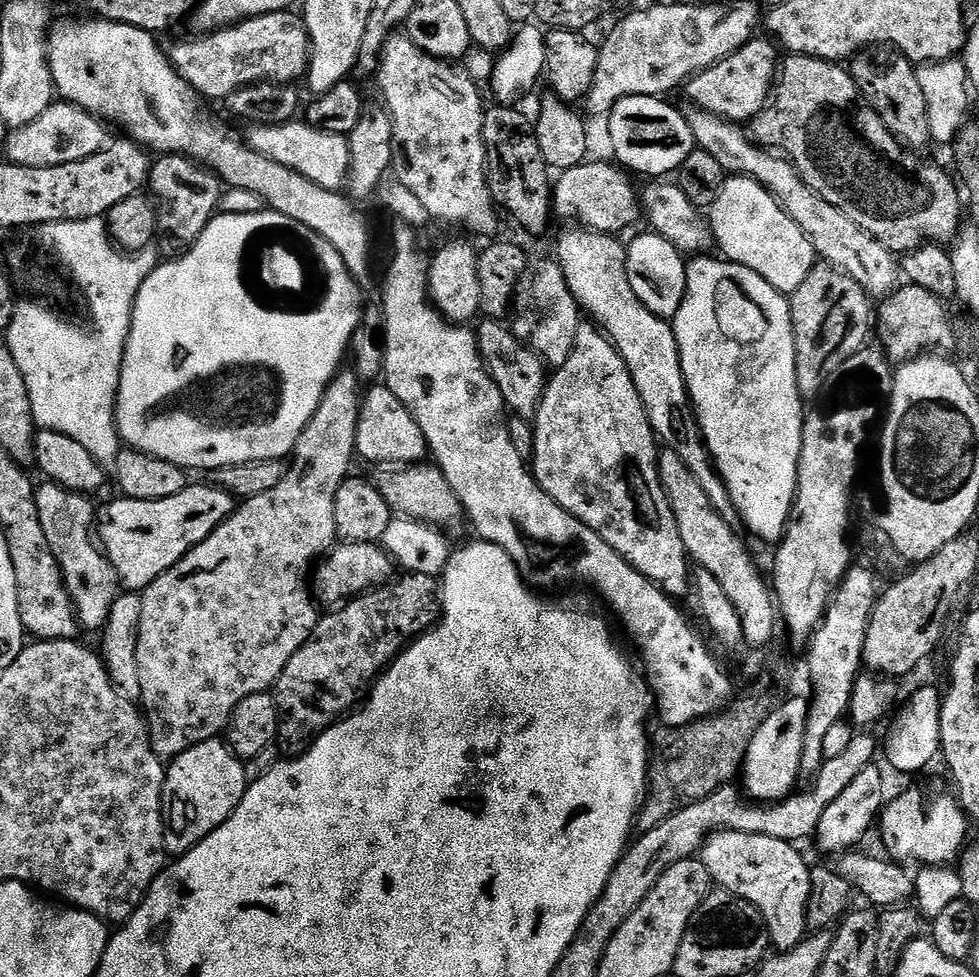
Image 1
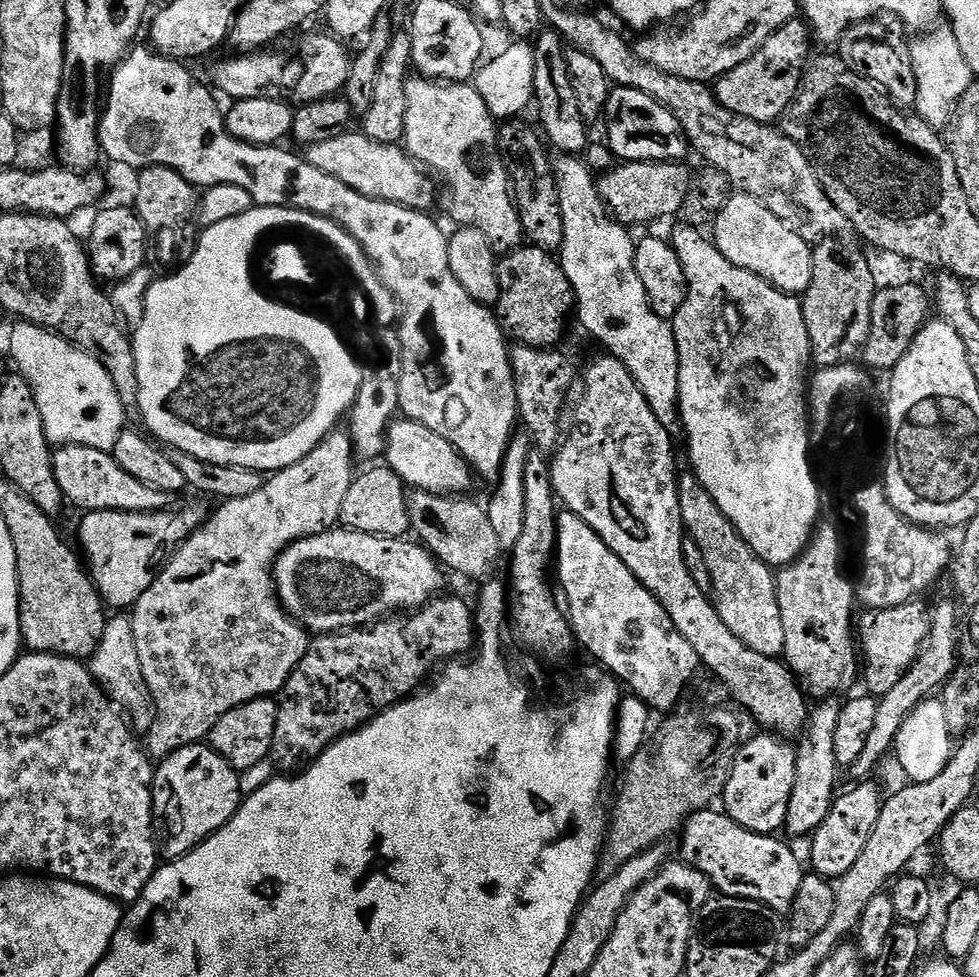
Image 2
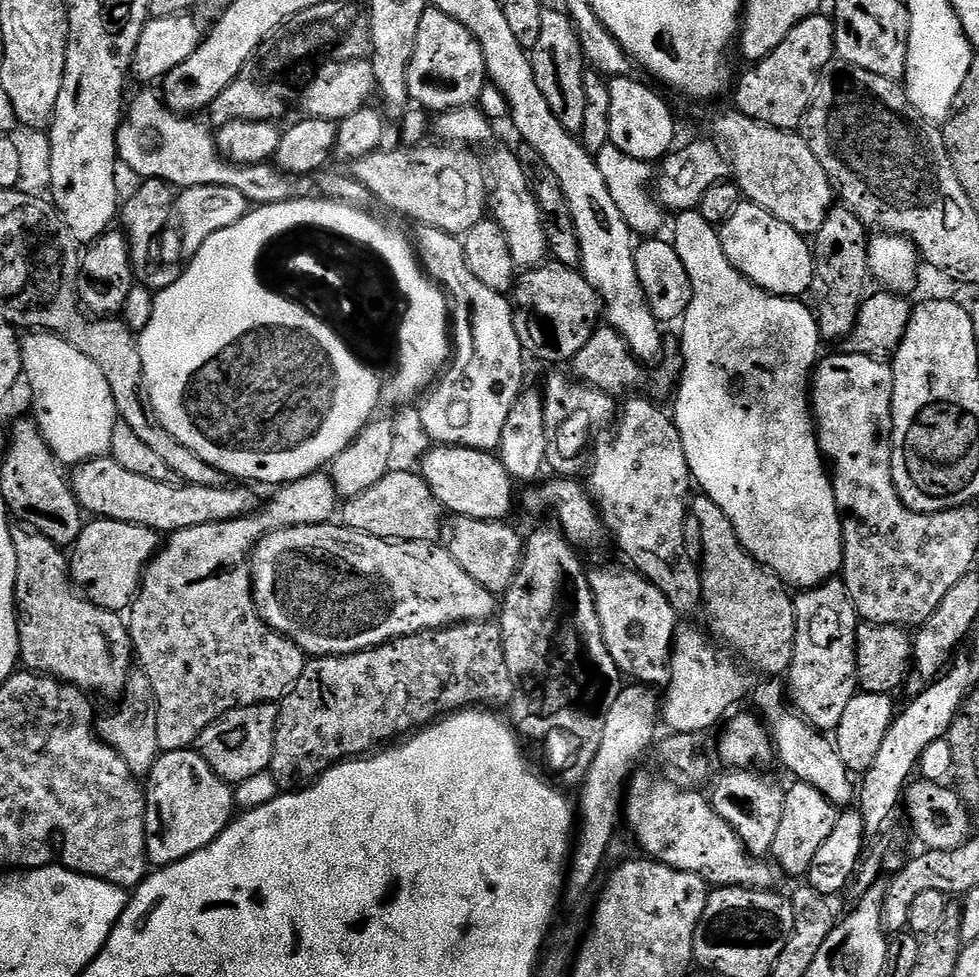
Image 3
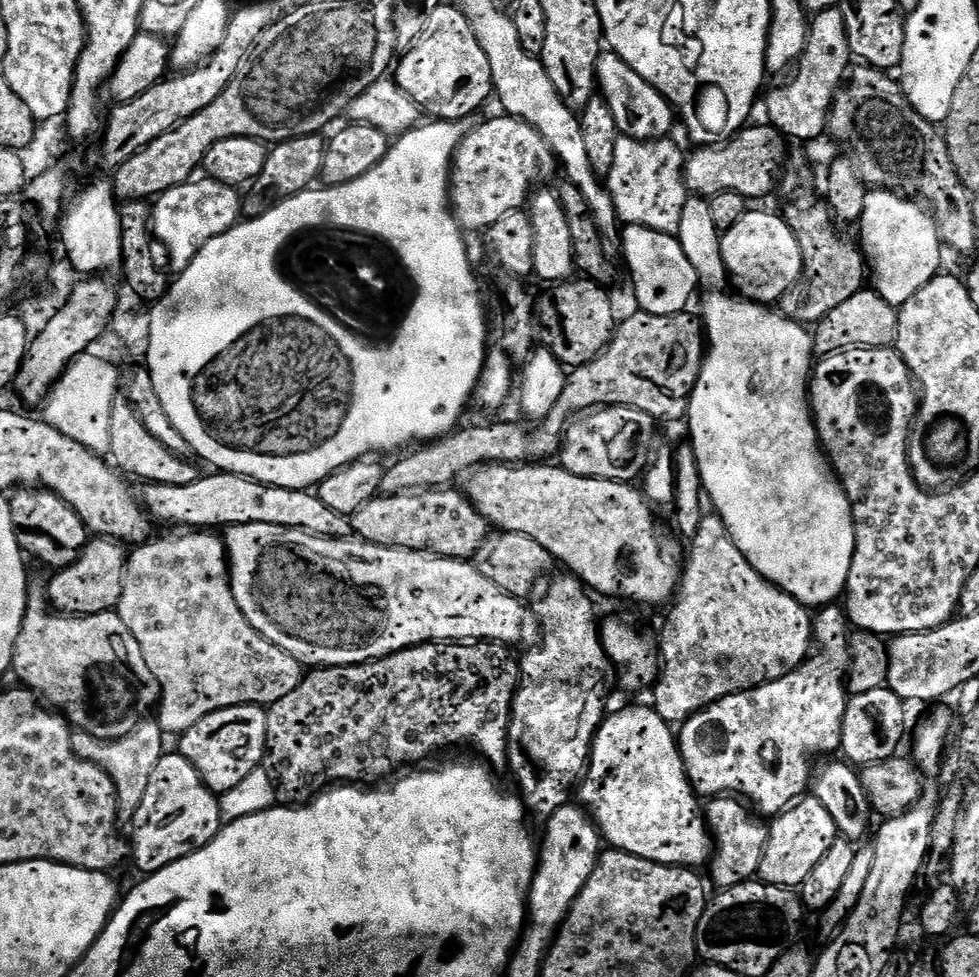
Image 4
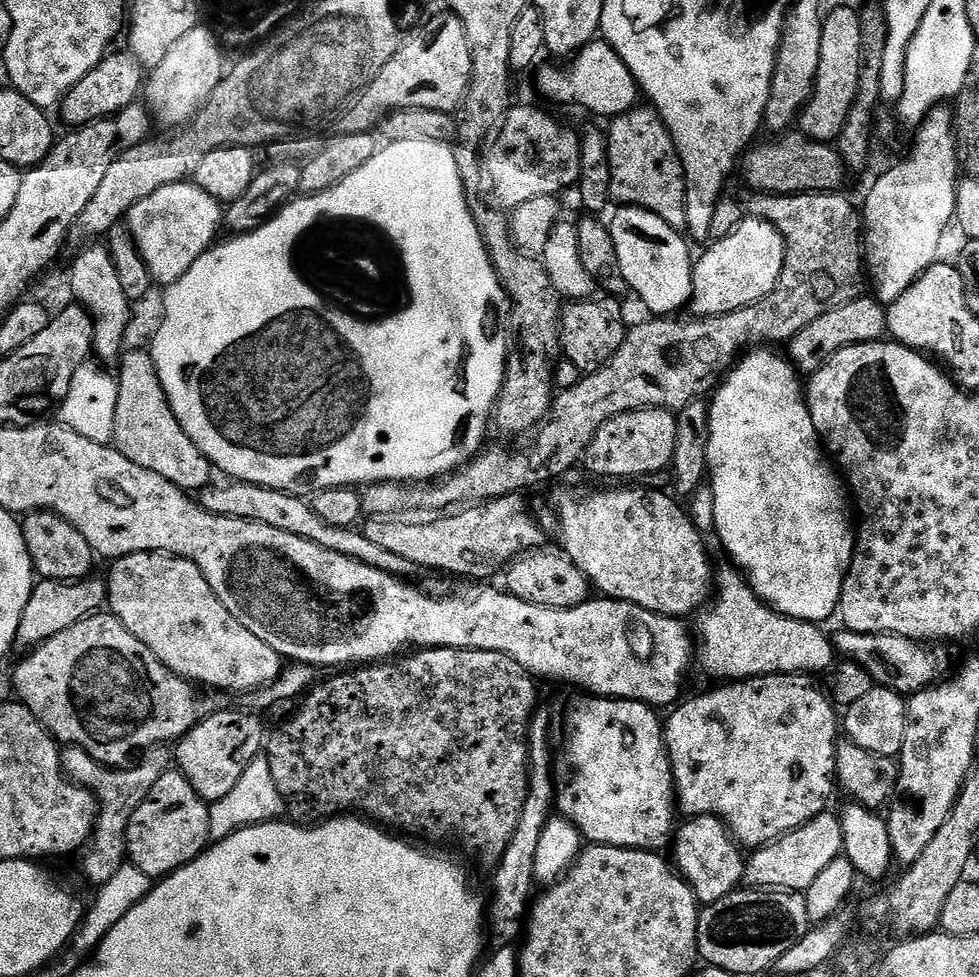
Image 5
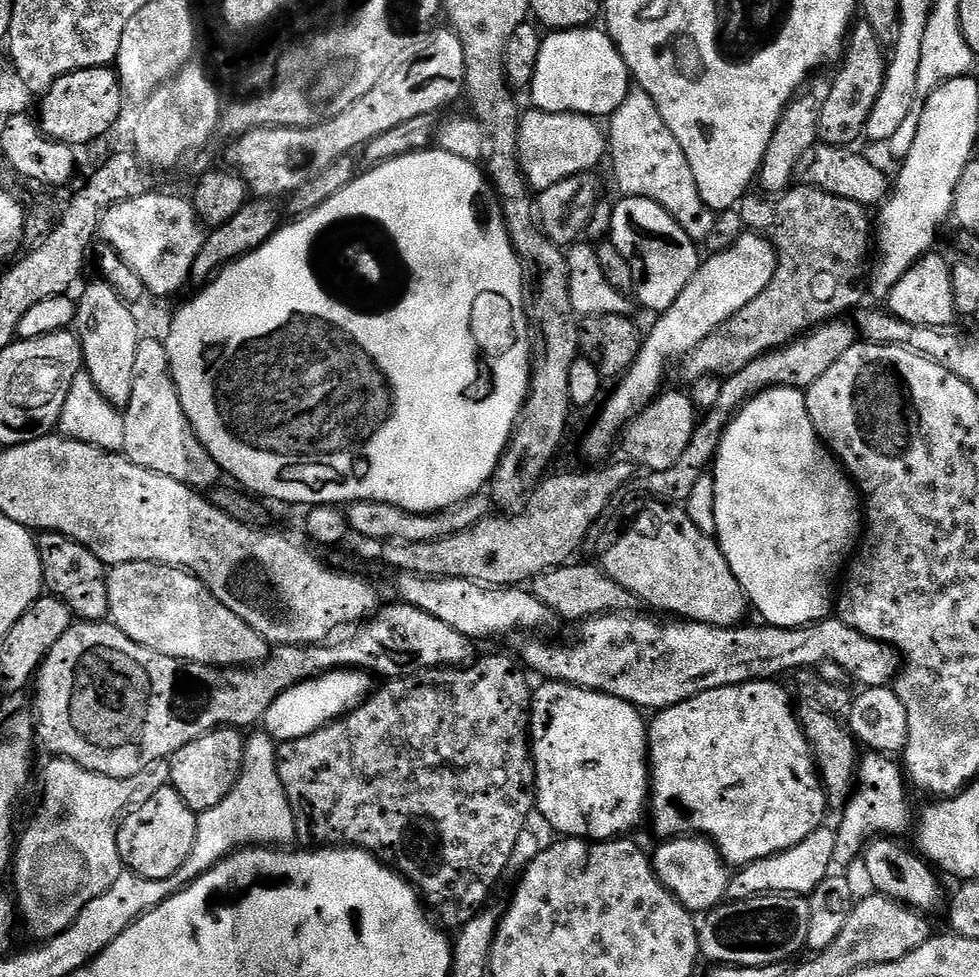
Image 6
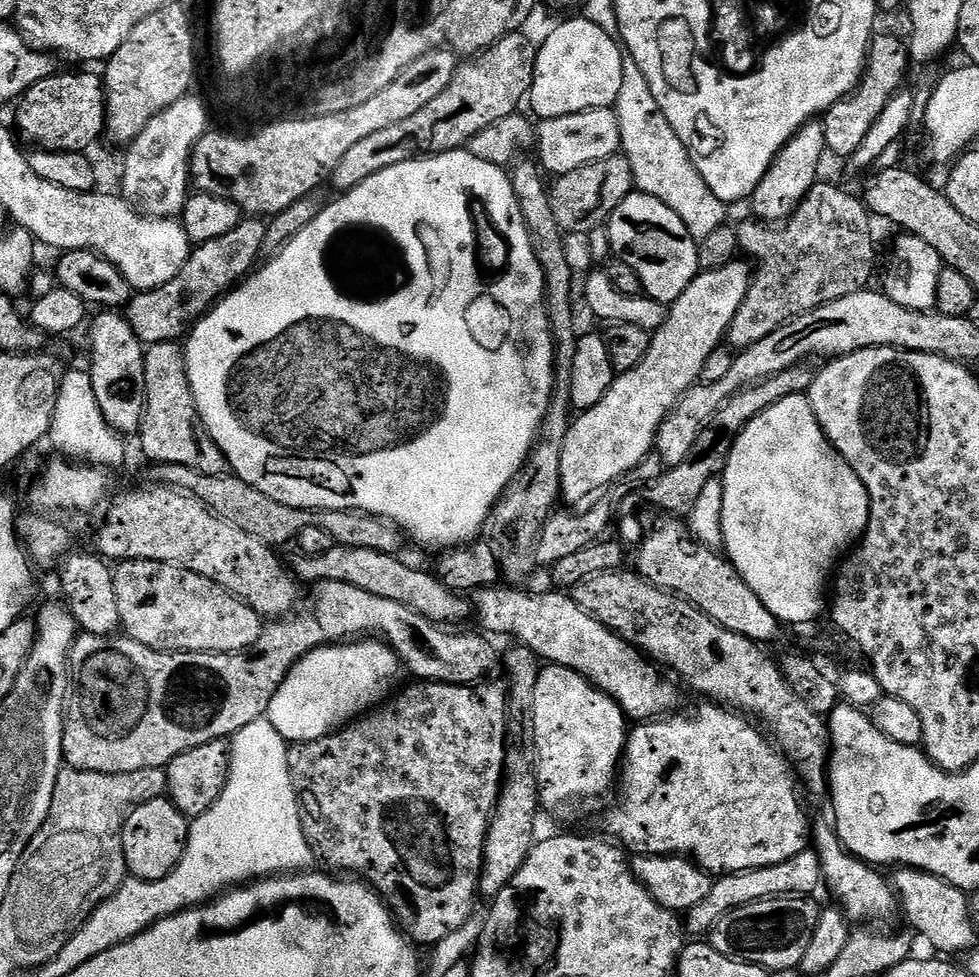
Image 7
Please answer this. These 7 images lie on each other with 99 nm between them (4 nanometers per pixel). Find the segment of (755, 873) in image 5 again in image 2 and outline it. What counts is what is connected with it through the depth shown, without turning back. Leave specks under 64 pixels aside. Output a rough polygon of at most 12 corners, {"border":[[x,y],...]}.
{"border":[[841,701],[811,709],[784,828],[811,837],[838,795]]}

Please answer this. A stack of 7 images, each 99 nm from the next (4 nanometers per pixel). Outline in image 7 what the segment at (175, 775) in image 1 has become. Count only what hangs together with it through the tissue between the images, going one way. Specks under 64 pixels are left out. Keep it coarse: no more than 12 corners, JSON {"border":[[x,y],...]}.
{"border":[[167,798],[124,819],[128,876],[161,880],[182,862],[189,817]]}

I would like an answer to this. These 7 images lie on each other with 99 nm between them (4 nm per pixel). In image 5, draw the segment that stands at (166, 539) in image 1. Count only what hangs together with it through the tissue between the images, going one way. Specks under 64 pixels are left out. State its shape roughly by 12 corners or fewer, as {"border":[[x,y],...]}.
{"border":[[41,579],[18,622],[31,650],[105,607],[103,579]]}

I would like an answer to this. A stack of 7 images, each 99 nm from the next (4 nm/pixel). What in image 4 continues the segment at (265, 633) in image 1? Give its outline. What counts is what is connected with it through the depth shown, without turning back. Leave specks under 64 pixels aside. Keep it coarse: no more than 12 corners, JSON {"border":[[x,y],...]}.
{"border":[[208,530],[128,552],[118,609],[182,734],[300,661],[238,610]]}

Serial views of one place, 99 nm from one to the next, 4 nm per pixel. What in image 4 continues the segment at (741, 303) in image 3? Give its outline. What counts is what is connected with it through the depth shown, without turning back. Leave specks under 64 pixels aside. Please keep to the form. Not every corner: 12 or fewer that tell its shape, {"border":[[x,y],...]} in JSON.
{"border":[[708,200],[686,425],[715,515],[809,610],[845,595],[852,503],[818,443],[814,336],[727,290]]}

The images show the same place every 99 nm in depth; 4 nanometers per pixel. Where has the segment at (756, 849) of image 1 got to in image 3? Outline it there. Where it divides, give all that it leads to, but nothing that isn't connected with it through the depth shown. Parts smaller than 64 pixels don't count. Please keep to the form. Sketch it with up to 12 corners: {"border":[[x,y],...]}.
{"border":[[633,775],[645,857],[709,886],[777,887],[707,795]]}

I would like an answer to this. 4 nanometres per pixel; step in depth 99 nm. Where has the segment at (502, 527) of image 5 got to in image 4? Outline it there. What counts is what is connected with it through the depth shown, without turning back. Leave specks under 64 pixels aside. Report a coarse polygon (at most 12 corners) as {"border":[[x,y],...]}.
{"border":[[463,491],[377,494],[351,515],[378,546],[468,560],[490,525]]}

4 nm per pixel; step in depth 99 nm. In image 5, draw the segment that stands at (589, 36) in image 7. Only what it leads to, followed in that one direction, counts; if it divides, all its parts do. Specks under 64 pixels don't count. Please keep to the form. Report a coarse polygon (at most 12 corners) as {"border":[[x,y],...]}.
{"border":[[606,42],[572,69],[539,69],[540,92],[615,118],[637,107],[638,85]]}

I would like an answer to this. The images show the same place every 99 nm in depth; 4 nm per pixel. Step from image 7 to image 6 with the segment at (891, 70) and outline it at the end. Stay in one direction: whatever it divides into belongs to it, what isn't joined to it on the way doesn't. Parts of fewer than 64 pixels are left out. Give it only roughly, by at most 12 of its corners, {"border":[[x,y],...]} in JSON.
{"border":[[860,22],[820,115],[823,143],[855,145],[882,92],[886,52]]}

